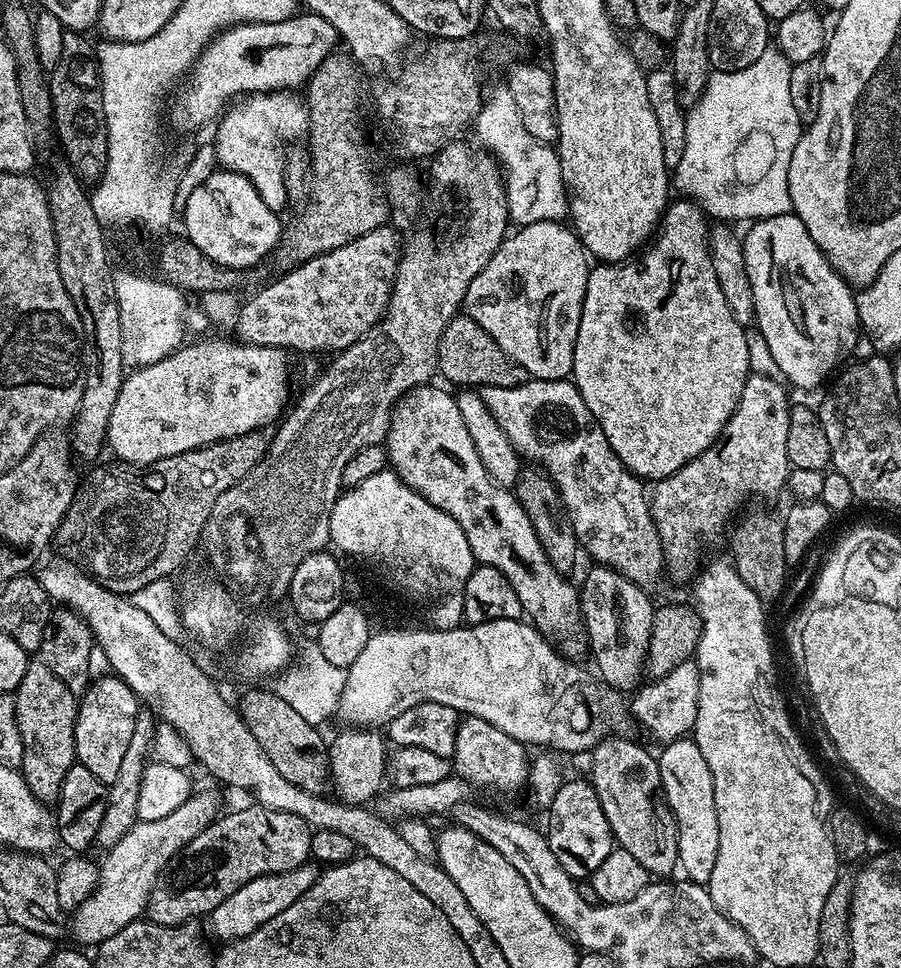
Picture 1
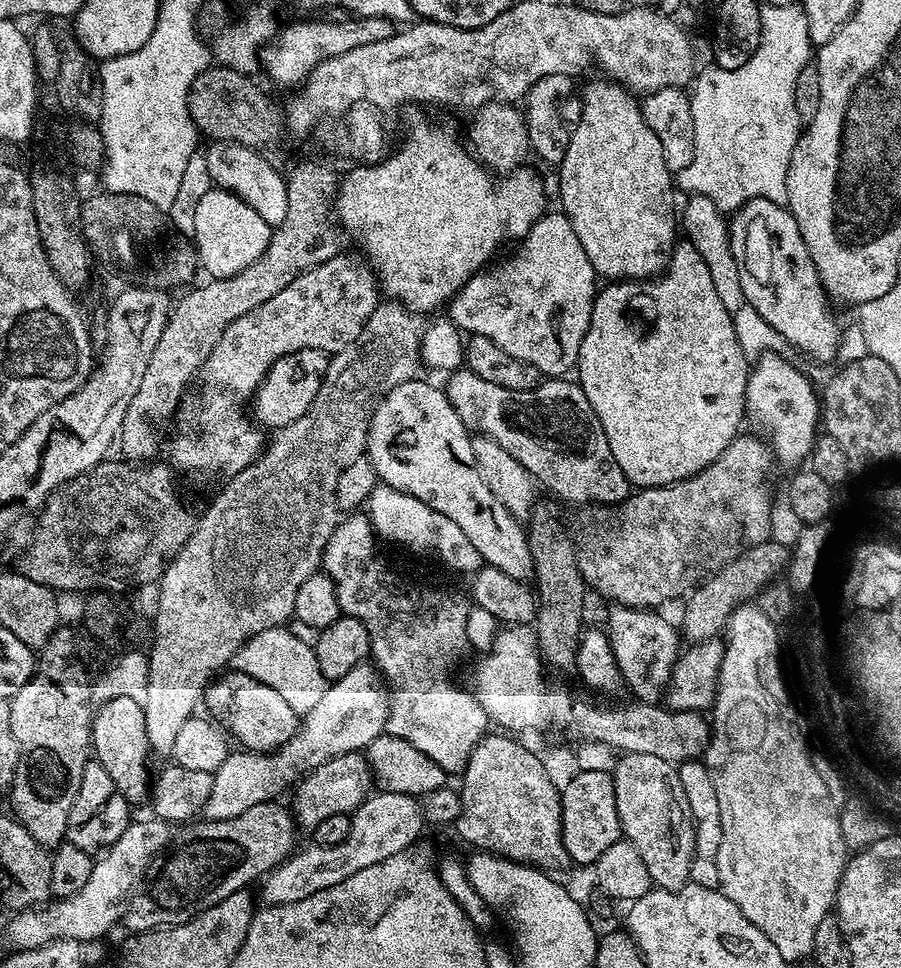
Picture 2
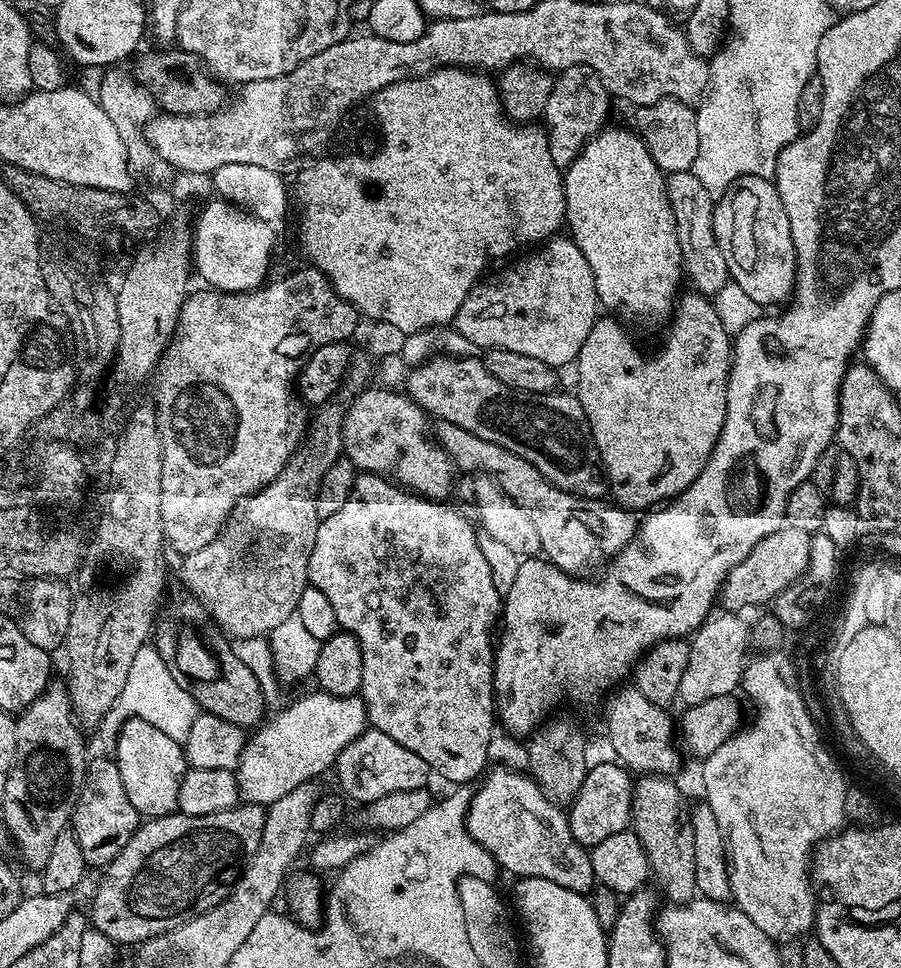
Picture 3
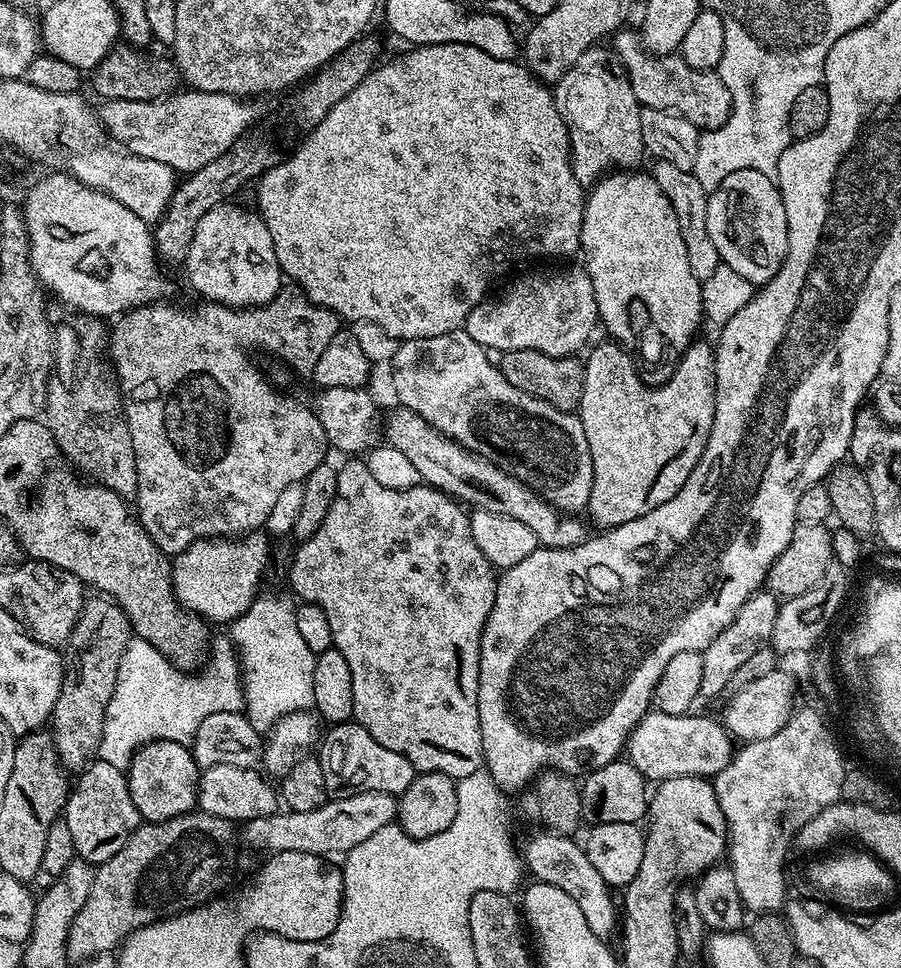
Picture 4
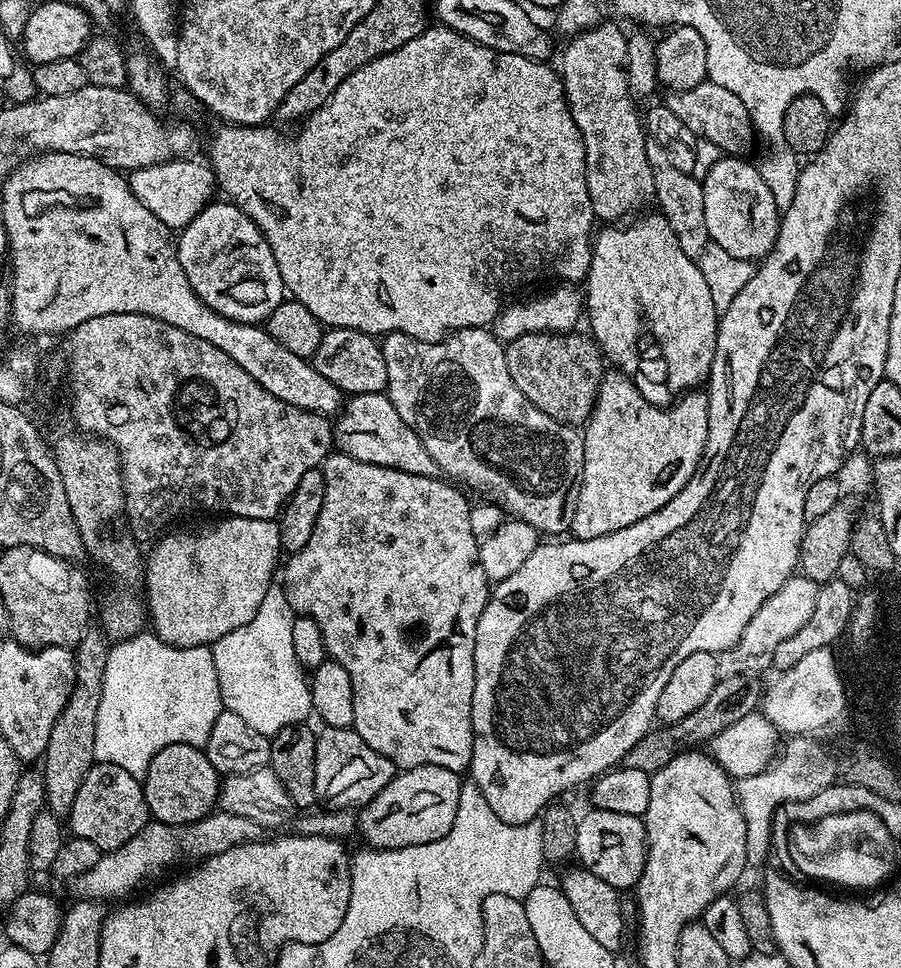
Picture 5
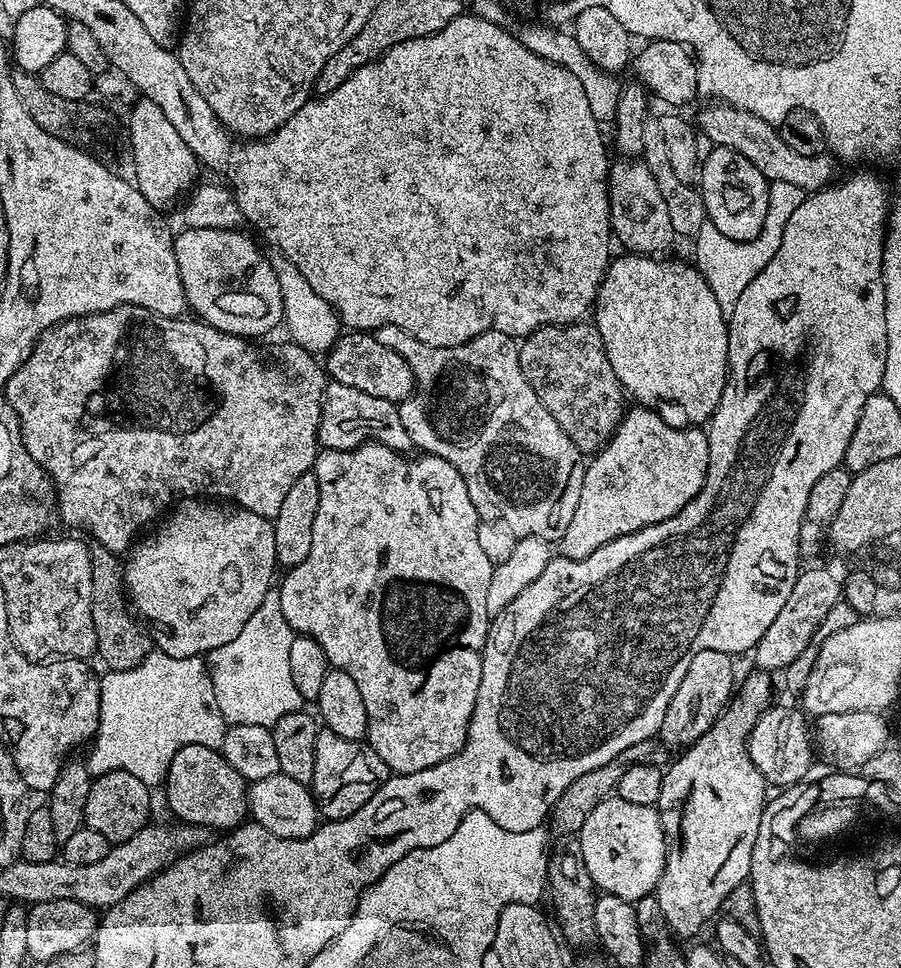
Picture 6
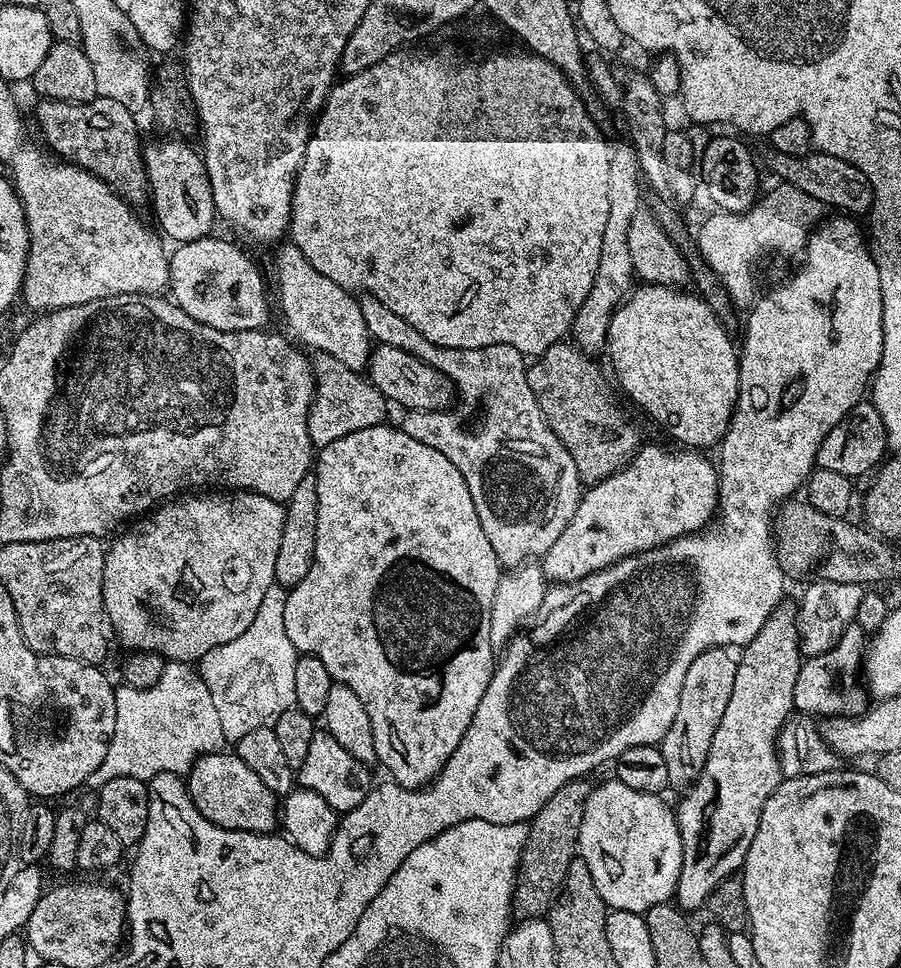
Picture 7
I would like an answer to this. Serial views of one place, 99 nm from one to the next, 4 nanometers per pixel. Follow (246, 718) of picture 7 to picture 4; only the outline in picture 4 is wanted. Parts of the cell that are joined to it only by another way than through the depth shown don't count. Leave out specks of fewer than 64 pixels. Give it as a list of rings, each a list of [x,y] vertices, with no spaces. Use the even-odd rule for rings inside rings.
[[[257,595],[250,607],[230,625],[244,681],[243,711],[261,734],[290,714],[307,712],[313,707],[314,662],[317,658],[317,653],[306,646],[298,631],[297,601],[291,595],[264,595]]]

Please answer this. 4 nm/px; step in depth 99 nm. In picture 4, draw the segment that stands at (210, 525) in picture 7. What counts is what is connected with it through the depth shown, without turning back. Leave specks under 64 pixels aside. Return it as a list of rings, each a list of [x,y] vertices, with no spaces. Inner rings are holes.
[[[257,530],[239,538],[199,540],[176,555],[171,561],[172,589],[180,605],[213,625],[228,626],[237,620],[261,591],[260,579],[268,568],[268,540],[264,534]]]

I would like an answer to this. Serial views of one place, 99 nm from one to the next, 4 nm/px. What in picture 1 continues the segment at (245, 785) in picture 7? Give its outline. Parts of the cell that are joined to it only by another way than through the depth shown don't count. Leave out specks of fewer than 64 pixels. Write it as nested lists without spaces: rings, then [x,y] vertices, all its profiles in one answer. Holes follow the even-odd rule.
[[[107,674],[93,683],[80,702],[76,719],[76,759],[102,783],[111,785],[118,778],[118,766],[130,746],[130,738],[138,723],[138,699],[127,682],[115,674]]]

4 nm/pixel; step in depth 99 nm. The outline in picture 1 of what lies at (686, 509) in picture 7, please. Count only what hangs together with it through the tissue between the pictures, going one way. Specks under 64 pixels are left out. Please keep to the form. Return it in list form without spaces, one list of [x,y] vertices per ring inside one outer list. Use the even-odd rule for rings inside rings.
[[[673,199],[665,208],[660,227],[656,229],[650,243],[639,255],[627,260],[600,262],[589,271],[586,298],[582,302],[582,318],[578,322],[578,338],[574,342],[571,379],[582,394],[582,402],[586,402],[590,414],[594,414],[614,454],[618,454],[620,461],[645,482],[655,482],[682,470],[686,462],[698,458],[702,450],[706,450],[720,437],[730,414],[736,409],[738,398],[742,394],[742,386],[746,384],[750,375],[750,350],[746,350],[745,325],[740,324],[738,318],[734,318],[734,314],[730,314],[730,306],[726,306],[726,297],[722,295],[722,286],[718,286],[718,274],[714,274],[712,249],[708,246],[709,217],[695,200],[679,199]]]

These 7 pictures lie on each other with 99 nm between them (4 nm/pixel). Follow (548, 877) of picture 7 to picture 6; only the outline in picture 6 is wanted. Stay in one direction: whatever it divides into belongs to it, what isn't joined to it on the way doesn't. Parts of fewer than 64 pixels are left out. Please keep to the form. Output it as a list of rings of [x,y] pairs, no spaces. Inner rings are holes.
[[[657,737],[643,739],[642,742],[636,742],[632,746],[628,746],[618,755],[615,755],[610,762],[606,762],[605,766],[598,766],[595,770],[590,770],[589,773],[582,774],[576,778],[562,792],[558,802],[552,805],[552,815],[550,817],[550,828],[558,834],[557,837],[566,838],[577,835],[582,826],[585,825],[590,813],[600,802],[605,800],[610,795],[615,793],[618,782],[621,781],[622,775],[632,765],[658,765],[665,767],[671,759],[671,751],[664,742]]]

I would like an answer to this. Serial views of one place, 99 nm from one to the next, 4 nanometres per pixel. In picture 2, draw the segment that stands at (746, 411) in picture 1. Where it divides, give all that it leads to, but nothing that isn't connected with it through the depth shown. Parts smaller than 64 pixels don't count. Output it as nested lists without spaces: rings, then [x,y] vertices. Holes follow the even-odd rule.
[[[737,435],[730,446],[722,450],[717,460],[690,478],[661,488],[633,491],[619,505],[618,511],[612,506],[589,507],[588,513],[580,520],[580,529],[574,532],[574,543],[578,549],[576,561],[585,585],[591,591],[593,588],[598,595],[612,600],[608,602],[626,608],[656,610],[661,607],[659,604],[664,604],[675,596],[683,597],[705,573],[721,563],[720,555],[723,552],[725,557],[732,558],[745,547],[744,539],[748,539],[748,542],[769,539],[772,492],[768,489],[768,475],[774,469],[774,457],[771,447],[759,435],[744,435]]]

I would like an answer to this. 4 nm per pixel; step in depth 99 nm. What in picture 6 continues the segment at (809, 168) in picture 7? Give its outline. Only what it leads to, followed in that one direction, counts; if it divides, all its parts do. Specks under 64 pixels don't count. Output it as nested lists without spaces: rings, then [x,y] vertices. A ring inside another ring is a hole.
[[[716,102],[708,107],[712,108],[702,109],[697,114],[696,120],[694,119],[699,135],[709,145],[726,146],[730,150],[738,150],[742,158],[749,160],[753,166],[758,166],[758,170],[768,181],[790,182],[790,186],[798,186],[798,190],[811,194],[829,187],[837,179],[838,160],[835,155],[827,151],[813,156],[798,154],[798,150],[793,150],[791,146],[786,146],[786,142],[782,142],[777,125],[767,124],[762,118],[736,108],[732,104]]]

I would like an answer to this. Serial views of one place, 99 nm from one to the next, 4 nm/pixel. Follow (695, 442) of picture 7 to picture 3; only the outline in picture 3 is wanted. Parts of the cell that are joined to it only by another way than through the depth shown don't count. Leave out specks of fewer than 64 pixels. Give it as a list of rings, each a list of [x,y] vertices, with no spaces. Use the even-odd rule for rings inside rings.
[[[605,127],[591,137],[563,173],[567,196],[566,228],[578,250],[586,254],[586,262],[590,262],[596,294],[603,307],[605,304],[610,311],[617,312],[612,313],[617,317],[625,316],[620,317],[625,321],[667,321],[673,315],[682,292],[680,280],[682,284],[685,279],[674,210],[668,201],[668,182],[635,131],[612,127]]]

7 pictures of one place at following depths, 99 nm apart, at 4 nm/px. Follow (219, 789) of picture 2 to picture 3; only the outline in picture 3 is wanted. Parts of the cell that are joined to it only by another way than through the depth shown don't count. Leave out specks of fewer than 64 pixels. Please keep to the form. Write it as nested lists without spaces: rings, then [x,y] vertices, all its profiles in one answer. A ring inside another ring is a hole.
[[[313,690],[309,696],[300,696],[288,704],[276,717],[265,719],[247,737],[240,762],[234,769],[236,784],[247,803],[267,806],[278,802],[294,786],[315,781],[336,763],[338,754],[364,732],[368,712],[359,695],[335,696]]]

